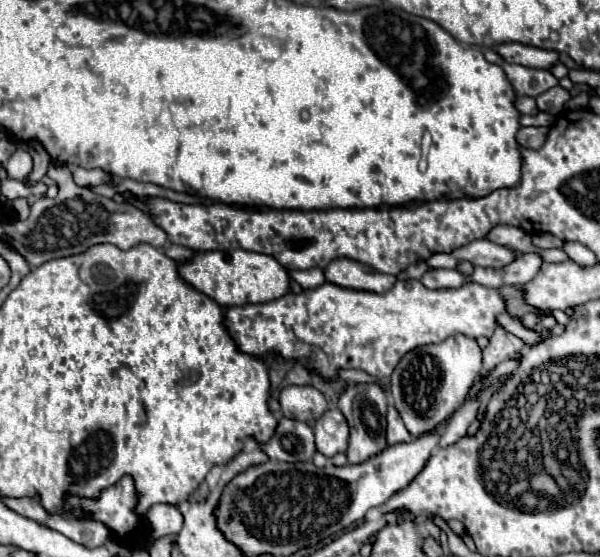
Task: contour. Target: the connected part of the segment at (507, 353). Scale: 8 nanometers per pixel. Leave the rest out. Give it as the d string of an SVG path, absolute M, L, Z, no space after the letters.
M496 327L494 335L490 337L488 347L482 351L482 355L484 355L484 369L494 369L500 361L516 355L522 347L524 347L524 343L518 337L514 337L512 333L508 333L502 327Z

